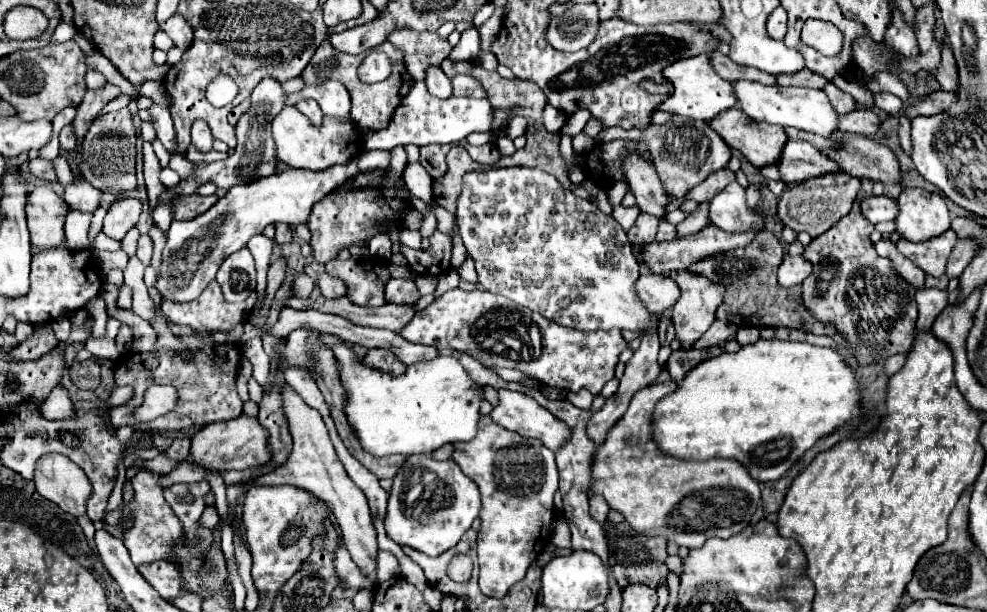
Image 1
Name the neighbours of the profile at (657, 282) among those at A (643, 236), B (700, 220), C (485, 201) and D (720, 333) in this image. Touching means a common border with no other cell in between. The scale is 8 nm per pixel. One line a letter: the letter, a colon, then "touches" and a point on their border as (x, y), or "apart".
A: apart
B: apart
C: touches (640, 299)
D: apart

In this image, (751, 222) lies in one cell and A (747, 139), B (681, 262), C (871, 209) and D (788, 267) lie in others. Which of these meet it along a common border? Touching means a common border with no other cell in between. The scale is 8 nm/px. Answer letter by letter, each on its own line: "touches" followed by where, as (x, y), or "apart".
A: apart
B: touches (732, 233)
C: apart
D: apart

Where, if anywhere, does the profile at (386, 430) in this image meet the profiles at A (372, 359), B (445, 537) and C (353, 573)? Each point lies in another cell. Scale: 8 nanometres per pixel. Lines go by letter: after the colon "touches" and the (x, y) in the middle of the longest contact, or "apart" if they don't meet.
A: touches (381, 370)
B: touches (418, 453)
C: apart

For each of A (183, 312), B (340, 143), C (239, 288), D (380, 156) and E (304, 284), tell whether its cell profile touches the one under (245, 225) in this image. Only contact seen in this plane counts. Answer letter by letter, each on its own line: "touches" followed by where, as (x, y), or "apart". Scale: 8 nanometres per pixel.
A: touches (189, 300)
B: touches (324, 169)
C: touches (226, 258)
D: touches (357, 165)
E: apart

